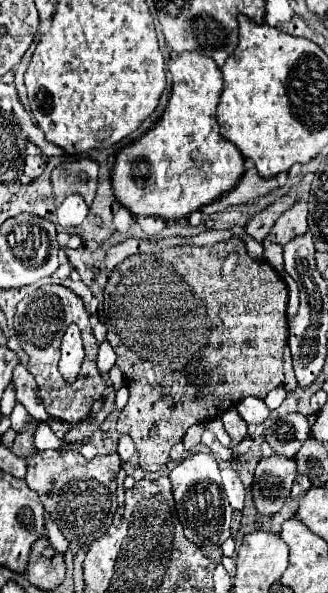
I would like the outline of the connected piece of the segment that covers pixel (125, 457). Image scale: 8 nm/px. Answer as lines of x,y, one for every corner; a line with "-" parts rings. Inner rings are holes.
124,433
118,437
118,455
122,461
130,461
134,457
136,449
134,449
134,441
130,437
126,437

